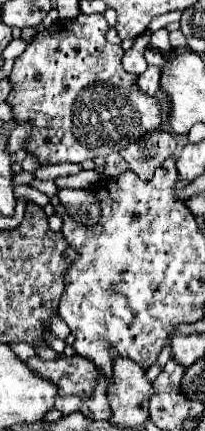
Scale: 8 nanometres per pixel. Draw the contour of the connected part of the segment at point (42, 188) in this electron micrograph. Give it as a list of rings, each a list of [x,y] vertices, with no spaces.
[[[35,178],[35,180],[31,182],[31,186],[33,186],[33,188],[37,188],[39,192],[47,194],[47,196],[53,196],[53,192],[59,192],[59,188],[55,186],[55,182],[53,182],[53,180],[47,180],[47,182],[45,182],[45,180],[37,180],[37,178]]]

